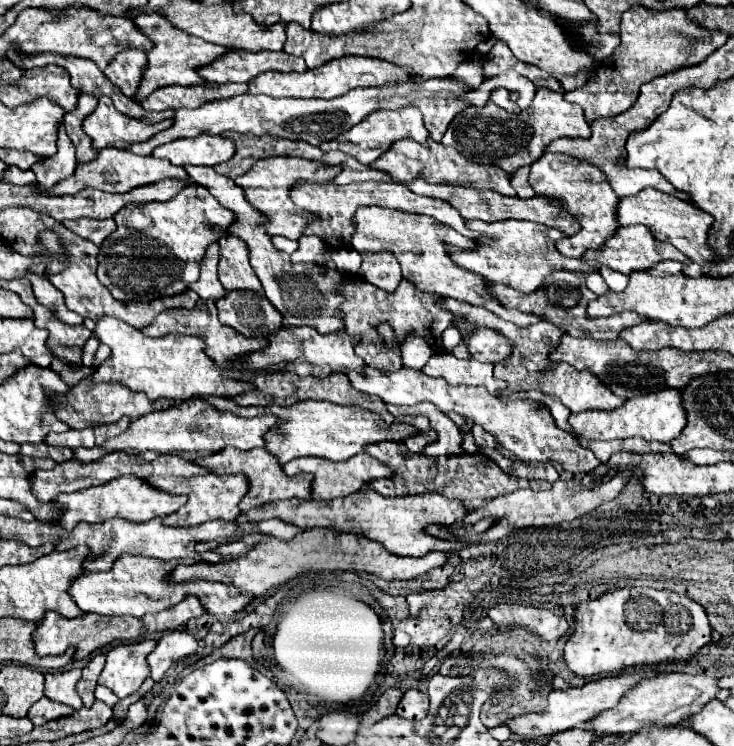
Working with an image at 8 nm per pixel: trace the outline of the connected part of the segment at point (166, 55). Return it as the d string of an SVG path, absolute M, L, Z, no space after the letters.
M141 14L133 18L135 24L141 28L143 34L147 34L155 46L147 52L147 70L143 76L143 82L139 86L137 98L143 100L147 98L151 92L155 92L157 88L163 86L191 86L191 84L207 84L197 70L203 68L203 64L211 64L215 62L219 56L227 54L227 50L231 48L219 48L219 44L209 44L205 40L187 36L187 32L179 32L173 24L167 24L167 20L163 20L163 16L159 14Z

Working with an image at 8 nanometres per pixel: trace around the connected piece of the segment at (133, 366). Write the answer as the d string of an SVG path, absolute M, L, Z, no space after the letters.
M101 316L95 328L95 336L111 348L111 358L107 358L95 372L93 382L121 382L135 392L145 392L151 400L169 398L169 400L191 400L203 396L239 396L255 388L251 382L233 380L223 374L223 368L217 366L207 354L205 344L199 336L189 334L171 334L163 338L143 336L141 330L125 324L123 320Z

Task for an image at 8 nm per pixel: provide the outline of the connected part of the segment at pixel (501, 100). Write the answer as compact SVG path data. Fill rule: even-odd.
M499 87L493 90L490 95L490 100L510 113L517 114L520 112L520 108L517 107L517 104L512 103L509 99L509 91L505 88Z

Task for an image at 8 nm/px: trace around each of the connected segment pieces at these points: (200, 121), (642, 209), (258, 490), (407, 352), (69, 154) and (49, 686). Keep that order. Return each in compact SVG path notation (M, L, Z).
M450 78L429 79L420 82L407 82L407 84L393 84L393 86L381 86L381 88L355 88L339 98L333 100L301 100L301 98L269 98L269 96L253 96L243 94L229 100L219 100L211 104L203 104L195 110L179 108L175 112L175 124L159 134L155 134L147 142L131 144L127 148L133 154L139 156L151 156L153 150L161 144L179 140L179 138L195 138L203 132L207 134L221 134L225 130L235 132L251 132L251 134L275 134L289 140L305 140L313 146L319 146L323 140L333 140L335 136L351 130L355 124L359 124L365 116L369 116L375 110L399 110L405 106L413 106L423 114L423 124L429 130L429 136L435 142L441 142L447 126L451 120L471 106L471 102L463 100L461 94L469 91L469 88L461 82Z
M645 188L635 196L629 198L621 198L619 206L617 206L617 216L621 226L629 226L629 224L643 224L647 226L653 236L661 242L669 242L673 244L679 252L683 252L685 256L689 254L689 258L697 264L701 262L715 262L715 256L711 248L707 248L707 232L703 228L693 226L691 230L687 228L687 224L711 224L711 216L701 214L699 208L695 208L695 204L679 204L677 206L677 198L669 196L669 194L661 194L659 190L653 188Z
M225 448L215 456L207 456L203 460L197 460L199 466L209 468L213 474L245 474L249 478L249 494L241 500L239 508L243 512L249 512L253 508L261 508L267 502L273 500L283 500L283 498L301 498L301 500L311 500L311 482L313 476L311 474L297 474L297 476L287 476L279 464L279 460L275 460L275 456L271 456L265 448L253 448L249 452L241 452L237 448Z
M409 336L405 340L405 344L401 346L401 358L403 358L403 366L405 368L413 368L413 370L421 370L427 360L431 358L431 348L429 344L421 338L421 336Z
M59 128L59 140L57 140L57 154L35 164L35 168L31 168L37 176L37 184L41 188L53 188L59 180L71 176L75 172L75 148L73 142L69 140L69 136L65 134L65 128Z
M63 670L63 672L45 674L45 696L53 702L67 704L79 710L83 706L79 694L75 692L75 684L79 678L81 678L81 670Z

